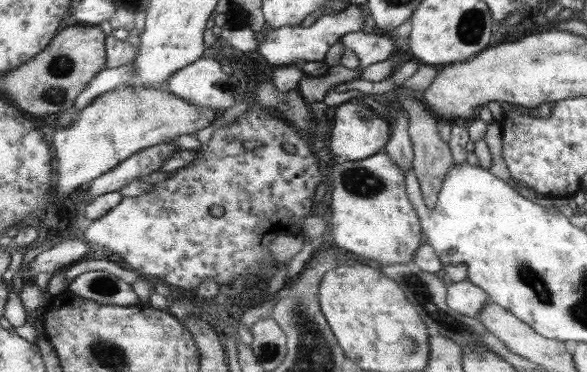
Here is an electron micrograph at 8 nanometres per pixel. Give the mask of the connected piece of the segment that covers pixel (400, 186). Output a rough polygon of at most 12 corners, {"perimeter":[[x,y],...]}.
{"perimeter":[[385,152],[338,164],[330,234],[408,264],[422,227]]}

